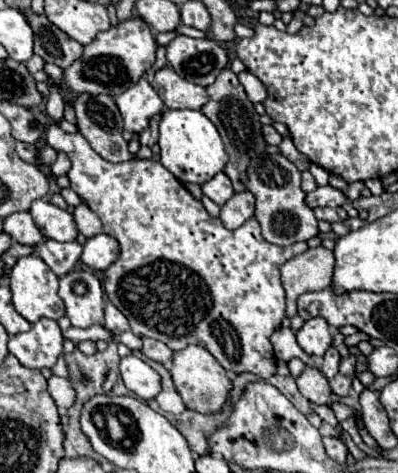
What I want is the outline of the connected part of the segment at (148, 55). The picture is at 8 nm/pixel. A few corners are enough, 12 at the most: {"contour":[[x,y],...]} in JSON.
{"contour":[[143,18],[99,32],[65,70],[69,90],[117,96],[153,66]]}

